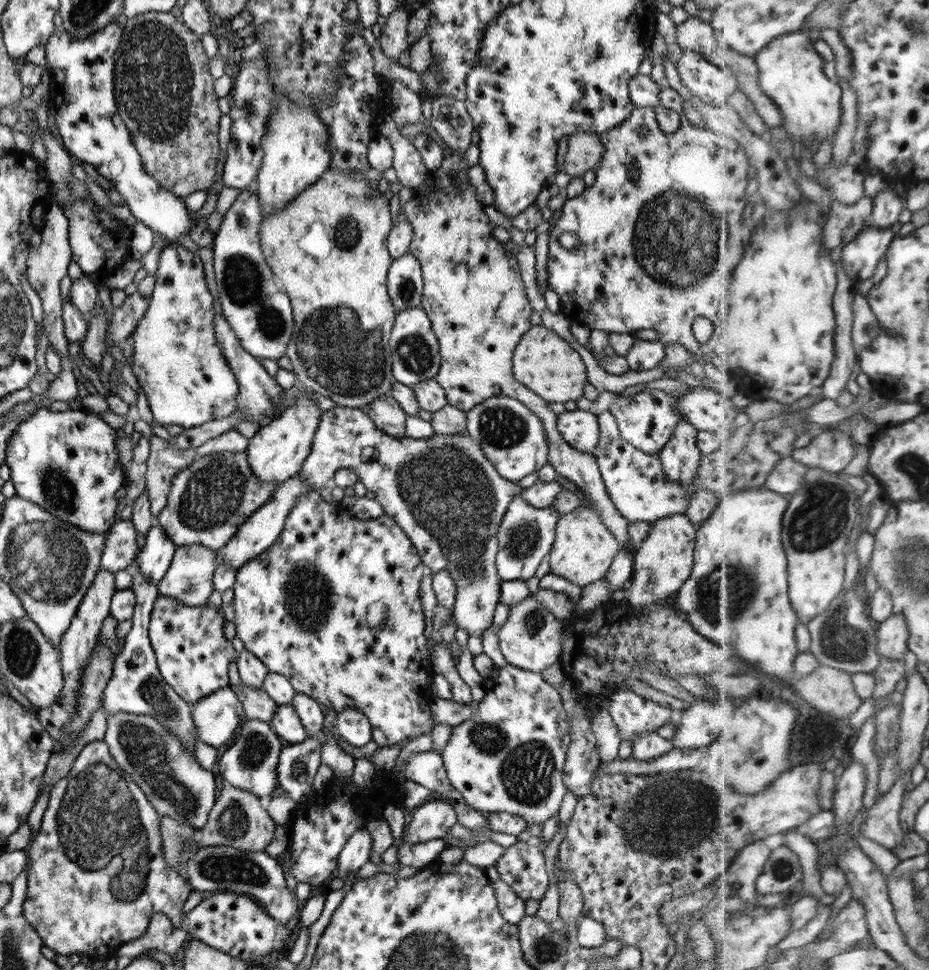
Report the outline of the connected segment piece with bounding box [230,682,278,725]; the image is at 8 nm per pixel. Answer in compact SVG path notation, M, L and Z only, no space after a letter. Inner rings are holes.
M243 682L239 687L230 685L230 688L238 695L243 704L244 720L260 720L270 725L278 704L273 702L264 689L260 687L252 688L246 686Z

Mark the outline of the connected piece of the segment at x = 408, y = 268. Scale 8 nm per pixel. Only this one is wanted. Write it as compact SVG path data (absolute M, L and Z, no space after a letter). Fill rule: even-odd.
M410 252L393 259L387 272L387 291L397 313L421 306L423 274L419 260Z

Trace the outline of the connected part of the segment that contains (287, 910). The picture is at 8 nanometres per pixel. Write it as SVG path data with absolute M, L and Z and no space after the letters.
M232 846L201 847L188 861L187 872L196 891L209 894L226 891L248 895L264 906L279 923L294 924L297 920L302 904L291 892L293 887L285 881L280 863L268 853L250 852Z

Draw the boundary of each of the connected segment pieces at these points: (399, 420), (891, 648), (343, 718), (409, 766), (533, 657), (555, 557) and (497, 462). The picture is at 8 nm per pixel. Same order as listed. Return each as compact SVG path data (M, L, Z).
M383 394L365 409L375 425L386 434L396 438L405 437L407 414L391 394Z
M893 614L890 620L886 620L879 628L878 652L881 658L888 660L904 661L906 652L910 650L908 639L911 630L908 627L908 618L904 614Z
M347 709L337 714L336 732L352 746L364 746L372 738L372 726L364 714L353 709Z
M436 751L414 752L404 767L404 776L408 781L425 786L437 794L453 790L448 780L443 758Z
M530 595L510 609L508 620L496 634L499 648L508 664L541 673L548 666L556 664L562 656L563 628L566 621L556 619L542 604Z
M581 504L558 519L555 539L549 554L549 564L553 574L564 578L574 586L583 588L606 577L619 549L618 539L602 522L600 513Z
M493 396L472 407L466 413L467 432L479 442L484 456L495 466L498 474L510 481L536 474L548 462L547 434L542 421L523 402L509 396Z

